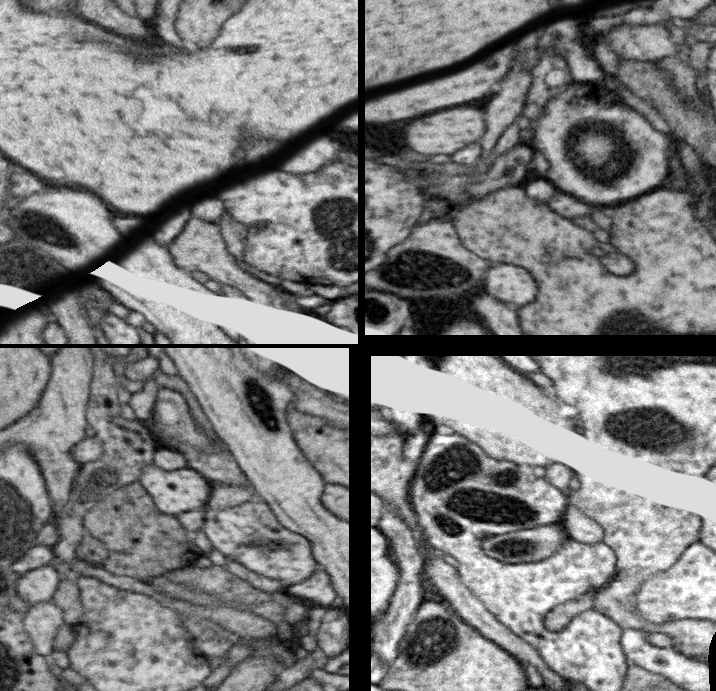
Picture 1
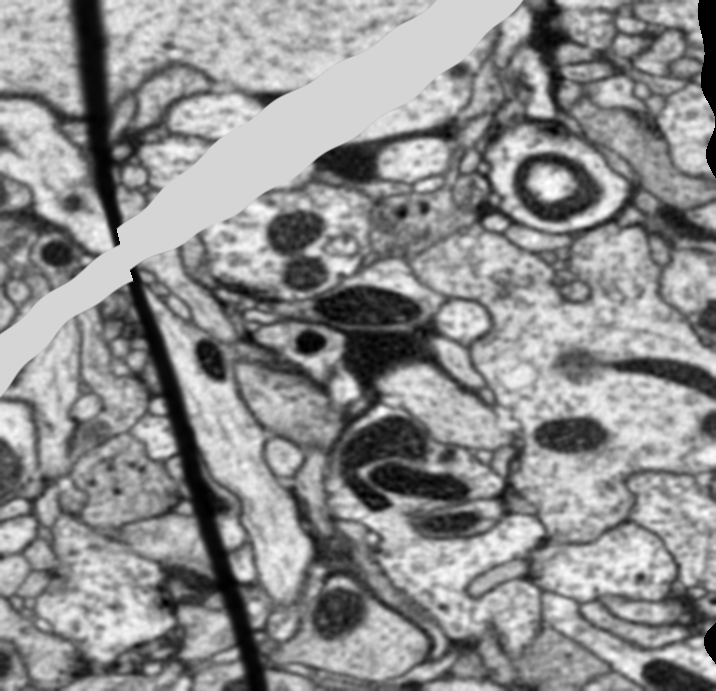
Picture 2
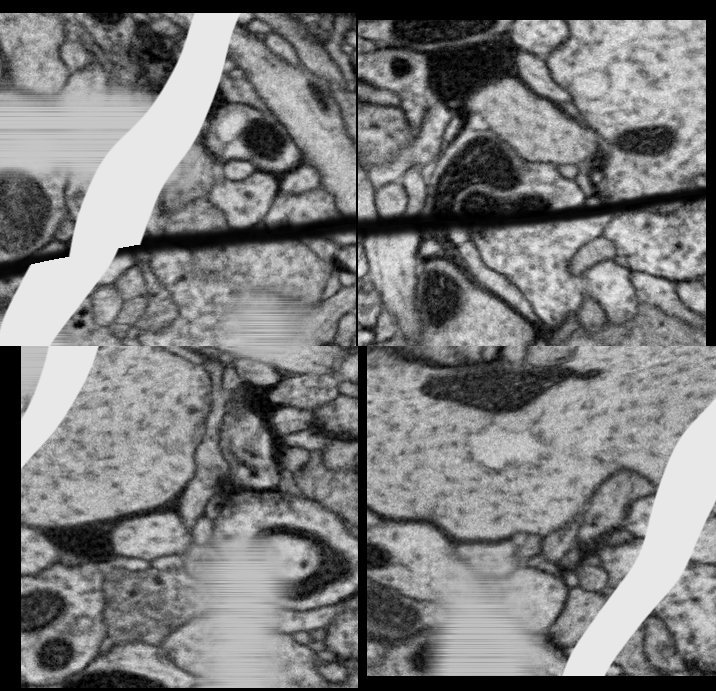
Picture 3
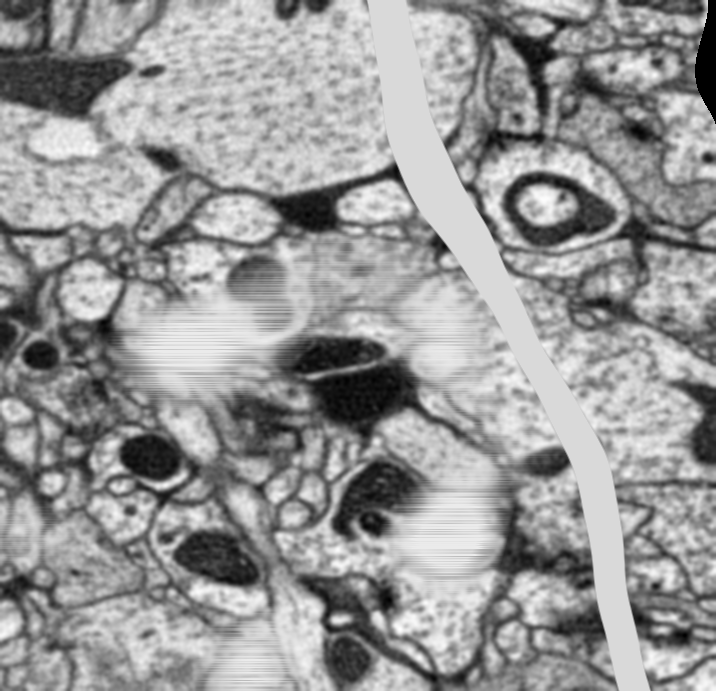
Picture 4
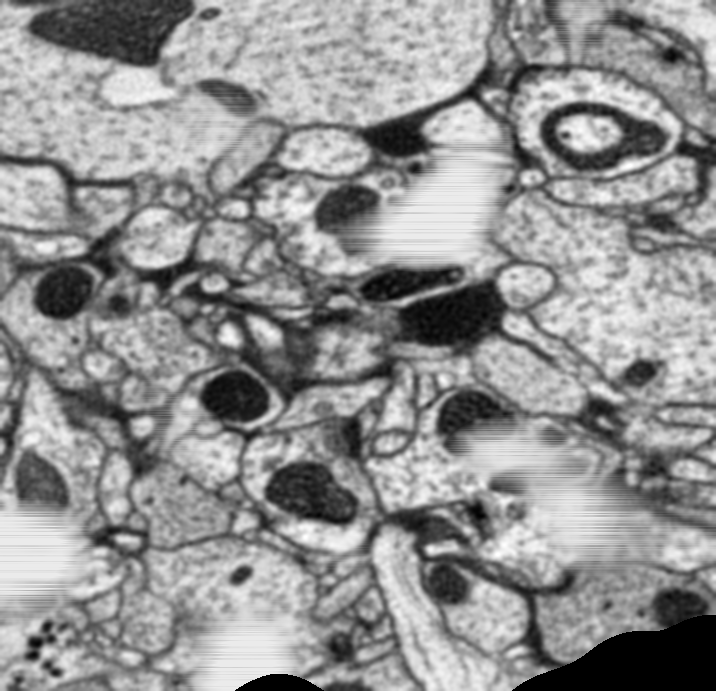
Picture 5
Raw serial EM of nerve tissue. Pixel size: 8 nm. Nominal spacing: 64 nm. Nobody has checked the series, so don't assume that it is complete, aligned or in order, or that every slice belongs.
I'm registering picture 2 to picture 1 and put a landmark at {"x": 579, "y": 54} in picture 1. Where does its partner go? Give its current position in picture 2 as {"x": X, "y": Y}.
{"x": 542, "y": 96}

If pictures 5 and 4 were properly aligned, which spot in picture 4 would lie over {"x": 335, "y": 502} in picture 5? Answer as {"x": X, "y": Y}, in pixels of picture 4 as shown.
{"x": 242, "y": 568}

